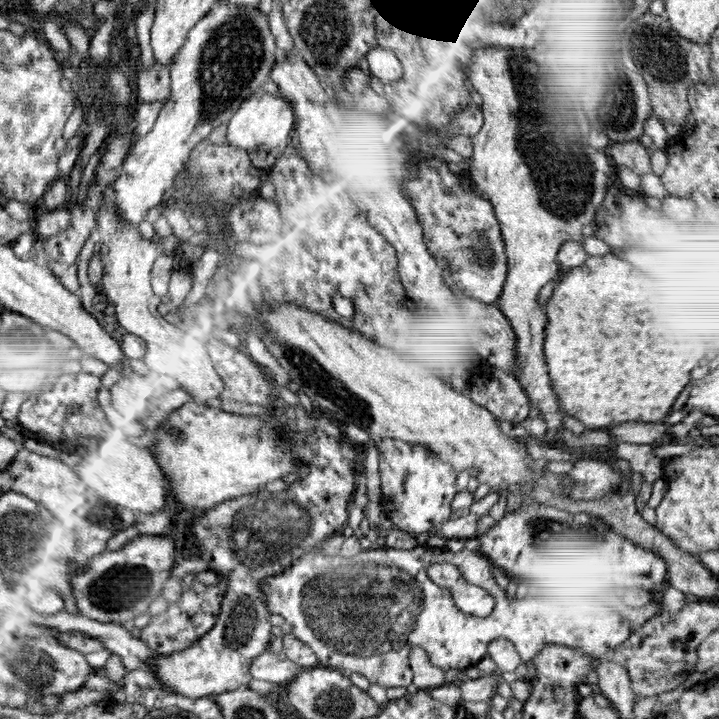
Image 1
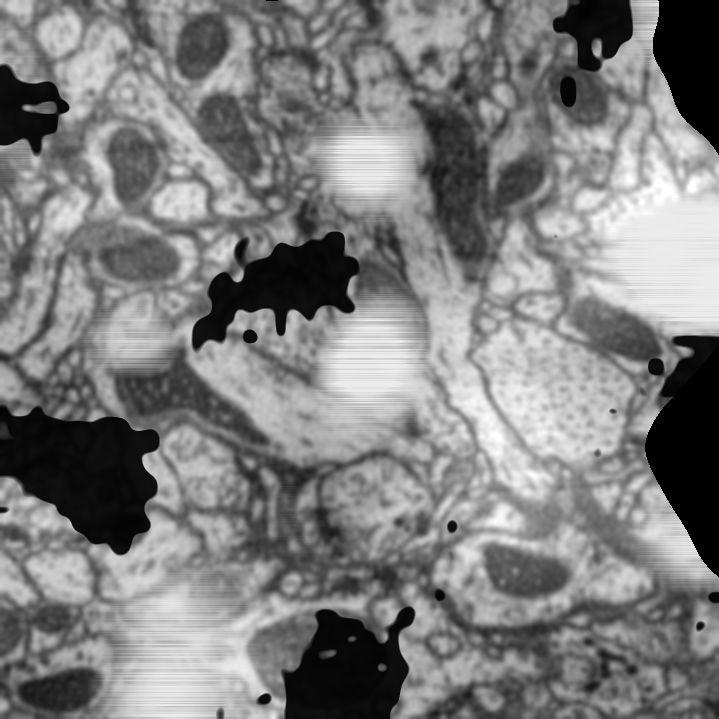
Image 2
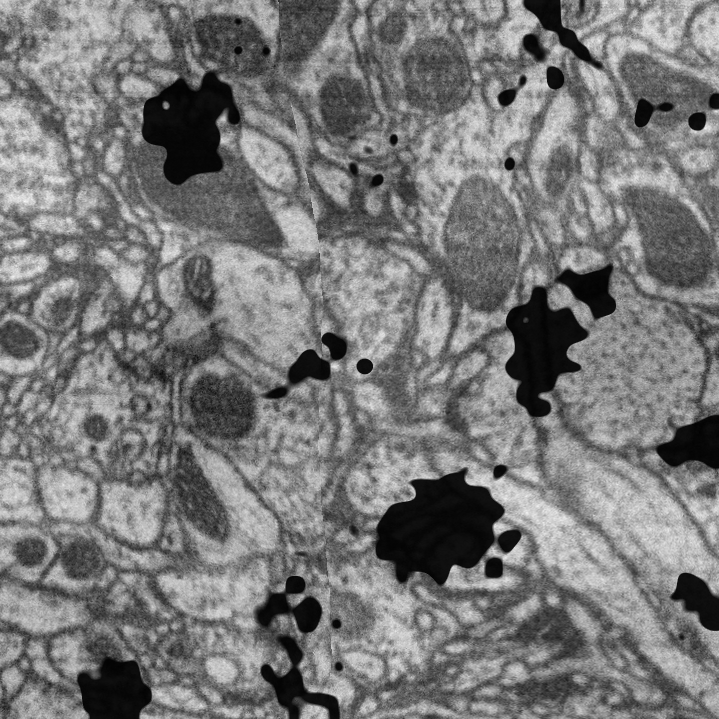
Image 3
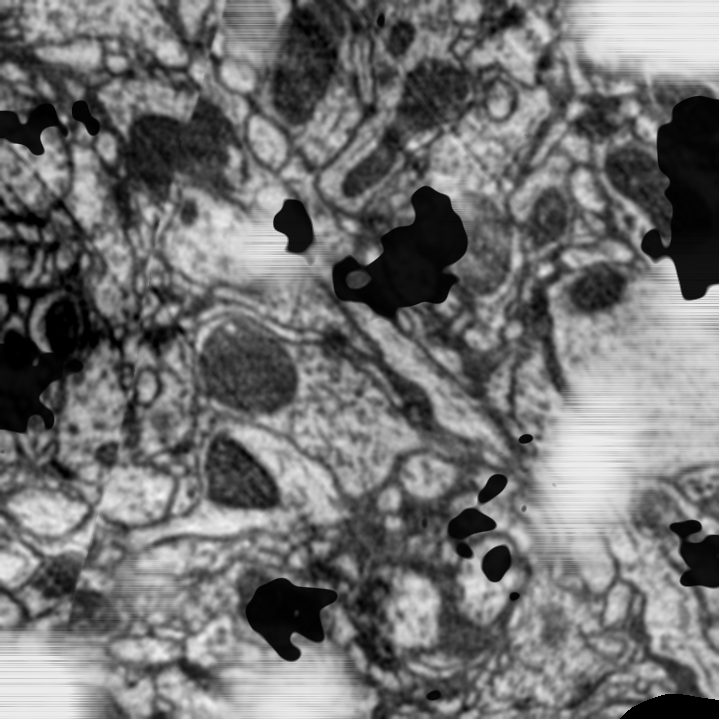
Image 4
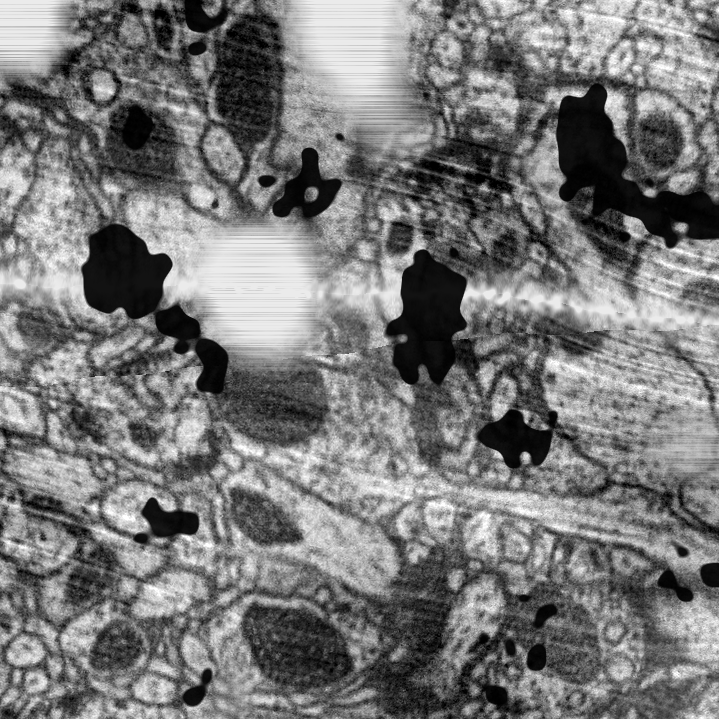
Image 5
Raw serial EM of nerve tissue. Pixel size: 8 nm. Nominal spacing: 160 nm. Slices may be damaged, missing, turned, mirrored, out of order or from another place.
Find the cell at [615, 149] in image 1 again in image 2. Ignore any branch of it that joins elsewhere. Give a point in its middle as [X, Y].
[555, 226]

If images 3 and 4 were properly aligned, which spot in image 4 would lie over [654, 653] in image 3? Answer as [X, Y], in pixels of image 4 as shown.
[640, 633]

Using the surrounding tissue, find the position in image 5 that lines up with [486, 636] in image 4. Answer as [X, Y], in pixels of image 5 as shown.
[493, 630]

